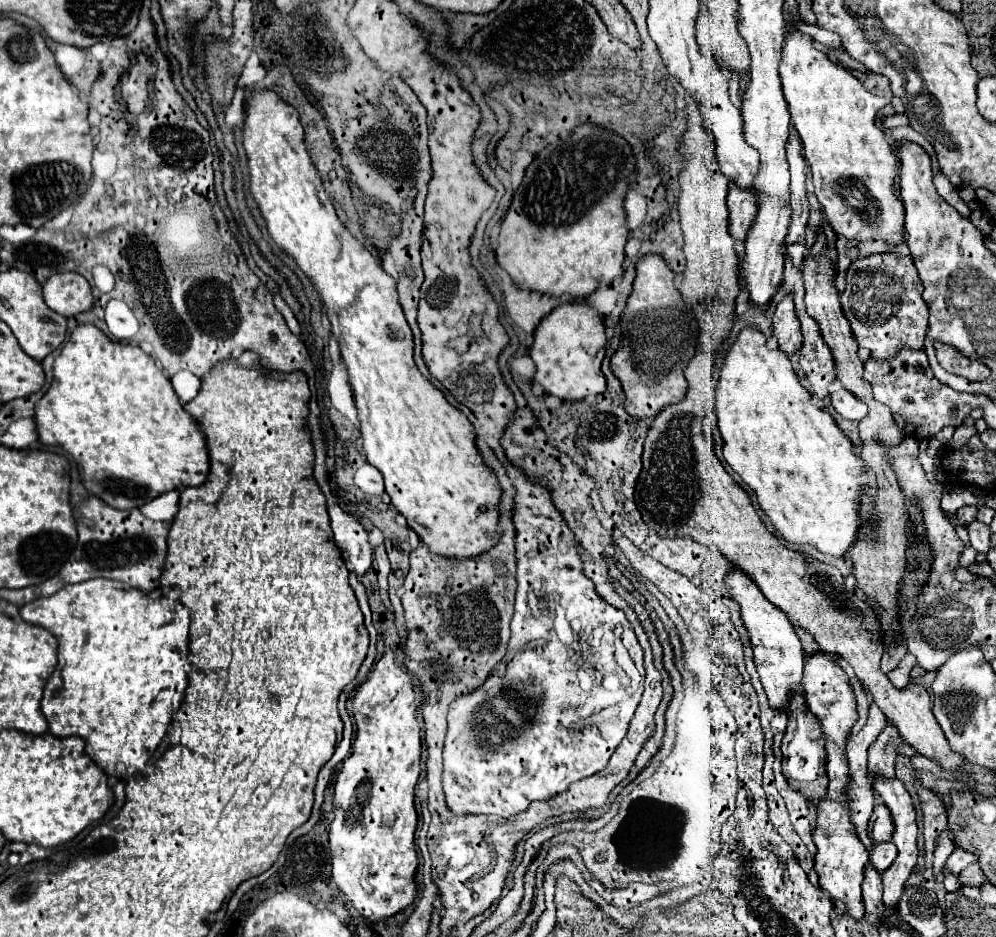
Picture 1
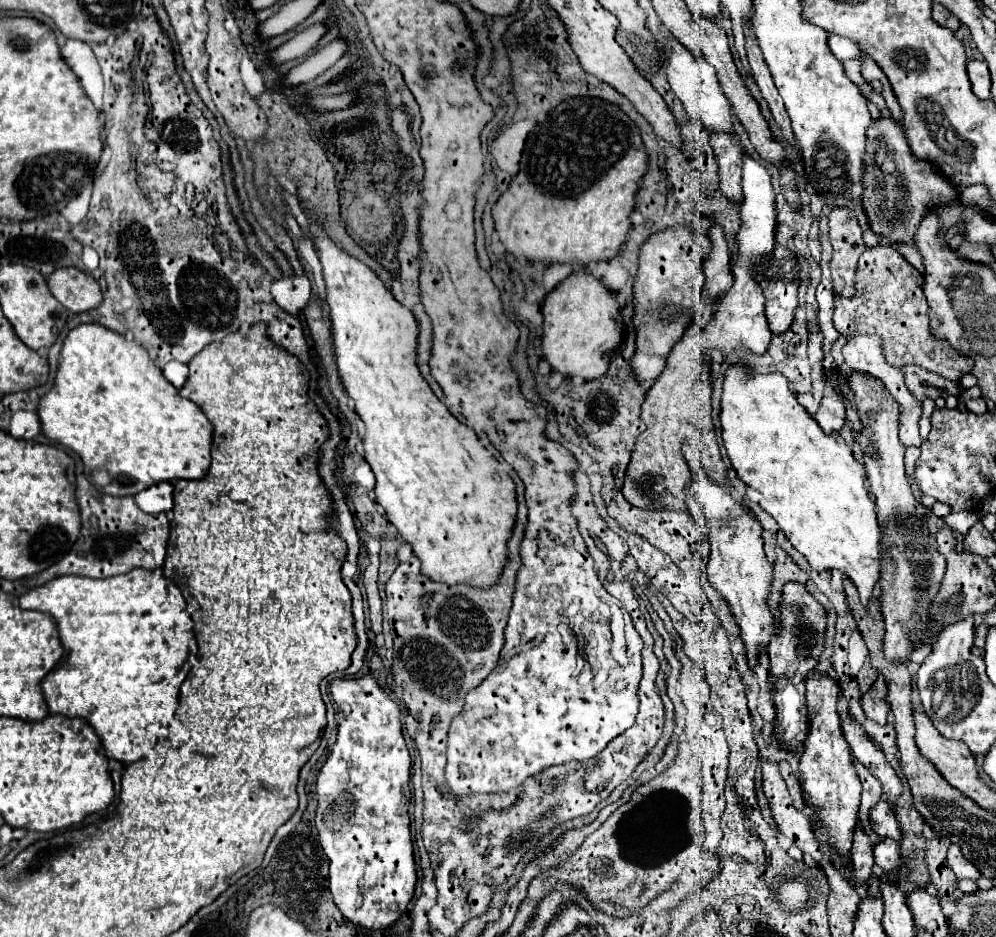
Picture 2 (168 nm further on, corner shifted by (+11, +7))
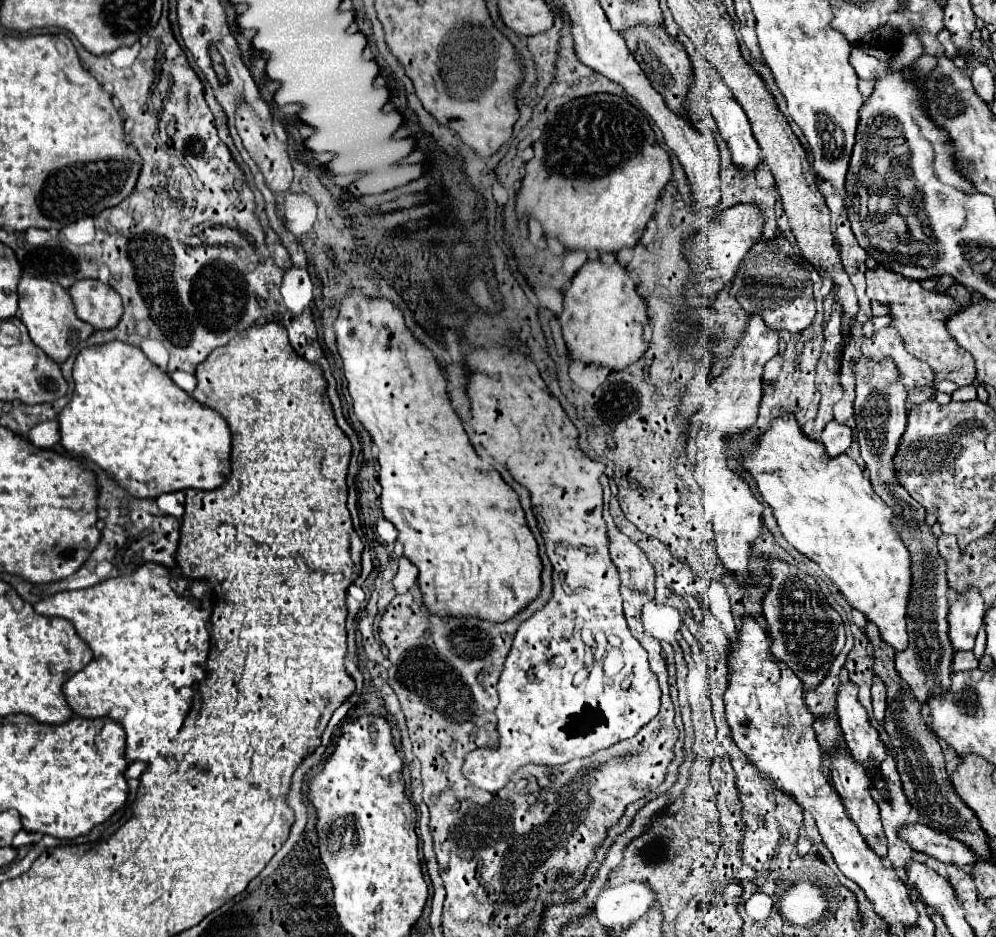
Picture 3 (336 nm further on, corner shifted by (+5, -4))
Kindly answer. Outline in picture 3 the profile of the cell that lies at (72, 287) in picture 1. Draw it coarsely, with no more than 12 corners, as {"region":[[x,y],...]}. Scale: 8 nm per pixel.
{"region":[[100,280],[68,288],[80,320],[108,330],[122,316],[122,300]]}

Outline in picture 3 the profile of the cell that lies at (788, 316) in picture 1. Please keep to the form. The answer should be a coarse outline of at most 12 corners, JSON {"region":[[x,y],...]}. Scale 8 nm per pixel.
{"region":[[784,236],[752,246],[730,292],[778,332],[816,314],[810,272]]}

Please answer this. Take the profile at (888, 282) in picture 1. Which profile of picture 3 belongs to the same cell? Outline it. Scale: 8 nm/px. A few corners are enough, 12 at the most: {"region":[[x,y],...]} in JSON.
{"region":[[882,266],[866,294],[890,310],[906,352],[934,384],[976,380],[974,358],[946,330],[960,310]]}

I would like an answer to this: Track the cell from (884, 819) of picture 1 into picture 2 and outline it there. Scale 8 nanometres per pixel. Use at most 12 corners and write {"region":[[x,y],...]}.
{"region":[[884,799],[870,813],[880,837],[900,841],[902,825]]}

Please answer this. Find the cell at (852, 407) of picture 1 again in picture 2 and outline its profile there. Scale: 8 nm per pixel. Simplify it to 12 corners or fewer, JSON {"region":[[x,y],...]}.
{"region":[[826,395],[814,415],[824,433],[838,431],[844,421],[844,403]]}

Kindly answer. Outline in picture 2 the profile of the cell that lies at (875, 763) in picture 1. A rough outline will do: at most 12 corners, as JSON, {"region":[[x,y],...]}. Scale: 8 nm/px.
{"region":[[882,675],[862,695],[870,719],[888,723],[887,686]]}

